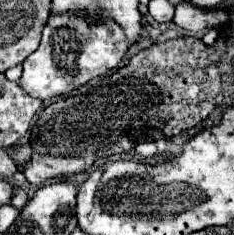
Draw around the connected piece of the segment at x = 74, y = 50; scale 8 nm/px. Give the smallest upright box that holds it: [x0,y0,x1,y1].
[19,17,129,101]

